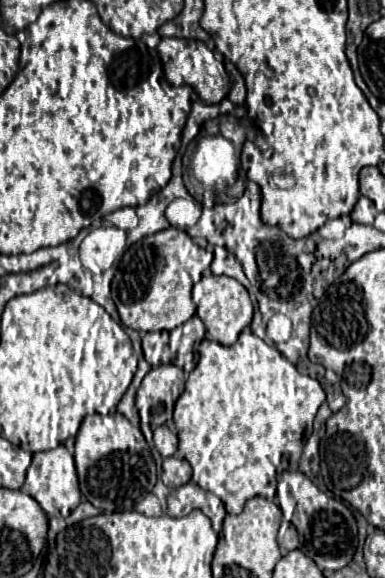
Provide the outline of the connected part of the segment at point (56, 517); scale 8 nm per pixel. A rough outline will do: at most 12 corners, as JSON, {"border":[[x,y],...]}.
{"border":[[73,454],[32,455],[22,491],[48,517],[50,535],[80,505]]}

